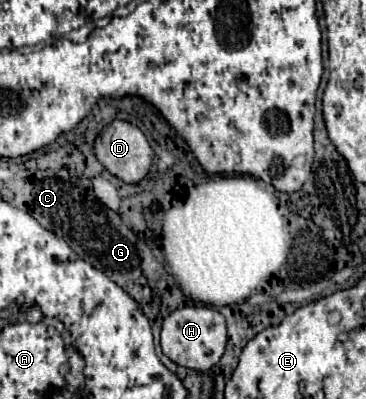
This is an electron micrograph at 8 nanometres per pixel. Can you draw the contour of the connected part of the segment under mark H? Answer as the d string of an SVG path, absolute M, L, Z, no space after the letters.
M188 305L172 311L162 321L162 353L170 357L176 365L194 371L208 371L224 355L226 347L226 321L222 313L206 305Z

